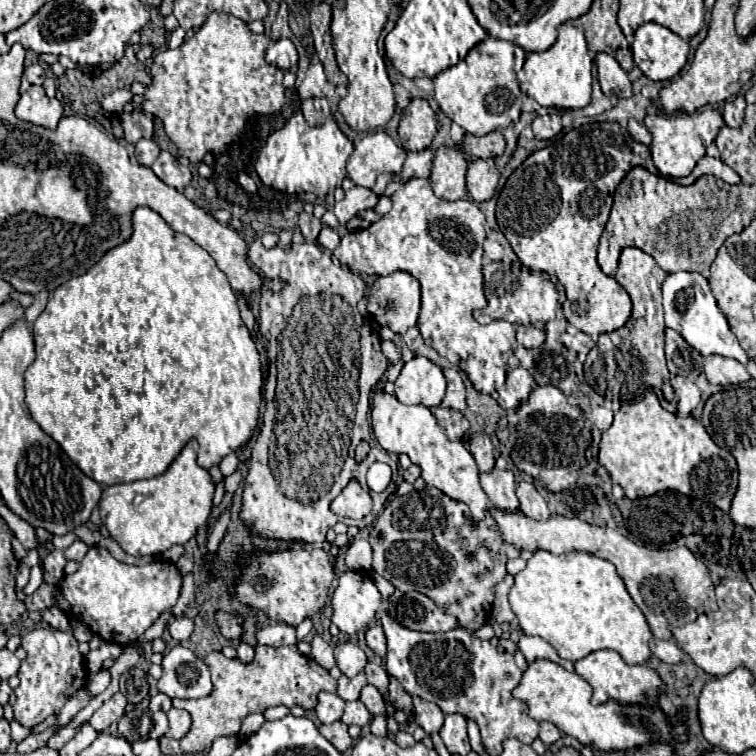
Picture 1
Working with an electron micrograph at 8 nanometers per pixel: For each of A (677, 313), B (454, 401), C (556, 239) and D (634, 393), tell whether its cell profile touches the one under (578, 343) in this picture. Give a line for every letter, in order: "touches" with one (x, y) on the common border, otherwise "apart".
A: apart
B: apart
C: touches (587, 334)
D: touches (590, 350)

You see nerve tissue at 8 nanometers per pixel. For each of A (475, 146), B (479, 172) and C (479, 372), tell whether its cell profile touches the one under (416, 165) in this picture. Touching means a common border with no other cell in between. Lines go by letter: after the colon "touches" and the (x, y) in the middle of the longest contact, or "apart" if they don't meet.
A: apart
B: apart
C: touches (419, 178)

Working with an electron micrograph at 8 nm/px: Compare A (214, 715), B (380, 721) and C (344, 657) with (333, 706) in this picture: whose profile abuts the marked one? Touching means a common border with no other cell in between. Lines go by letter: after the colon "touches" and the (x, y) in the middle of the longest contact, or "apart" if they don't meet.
A: touches (319, 692)
B: apart
C: apart

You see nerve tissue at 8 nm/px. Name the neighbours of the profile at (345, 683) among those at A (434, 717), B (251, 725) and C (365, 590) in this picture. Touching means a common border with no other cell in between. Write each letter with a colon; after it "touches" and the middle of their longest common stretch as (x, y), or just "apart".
A: apart
B: apart
C: apart

